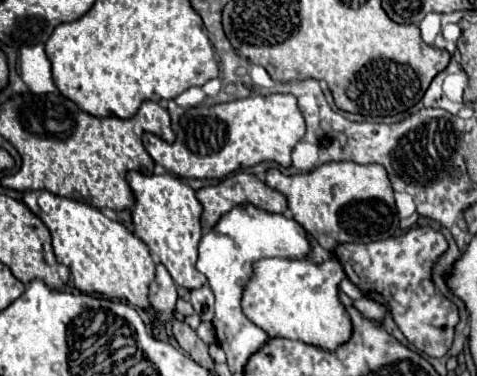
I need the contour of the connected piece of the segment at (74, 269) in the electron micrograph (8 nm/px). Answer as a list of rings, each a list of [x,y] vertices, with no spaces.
[[[27,191],[25,205],[47,225],[59,263],[71,269],[73,285],[87,295],[123,299],[133,307],[149,309],[149,285],[155,279],[155,263],[147,245],[119,221],[107,219],[99,209],[59,197],[51,191]]]

